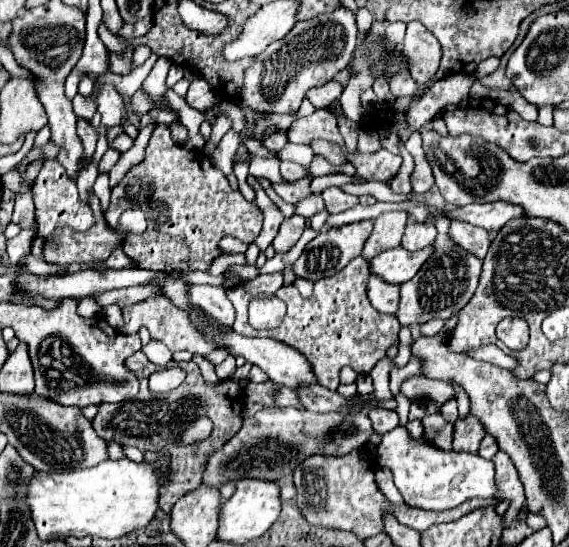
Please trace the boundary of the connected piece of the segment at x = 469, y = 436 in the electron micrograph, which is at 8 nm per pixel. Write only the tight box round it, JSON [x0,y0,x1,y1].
[454,416,486,454]

